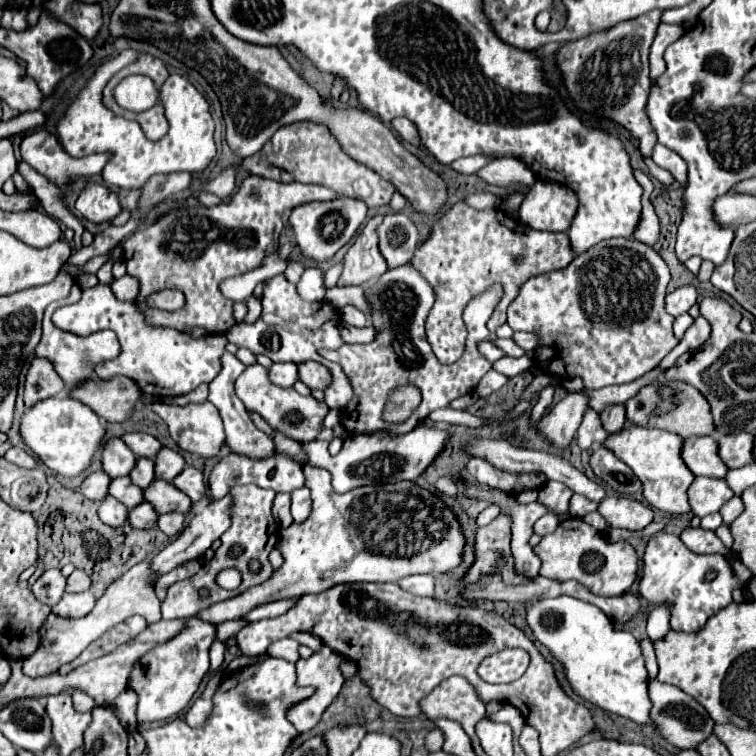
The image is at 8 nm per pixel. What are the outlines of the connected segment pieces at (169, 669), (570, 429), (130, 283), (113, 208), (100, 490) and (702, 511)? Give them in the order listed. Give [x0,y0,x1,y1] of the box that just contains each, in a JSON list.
[[128,618,216,722],[540,388,588,448],[110,274,138,302],[76,184,122,224],[80,472,112,502],[688,476,734,518]]

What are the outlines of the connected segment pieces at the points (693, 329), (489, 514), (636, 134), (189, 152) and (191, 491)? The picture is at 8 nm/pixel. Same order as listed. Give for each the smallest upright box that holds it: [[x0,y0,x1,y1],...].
[[657,316,710,372],[476,504,500,526],[556,10,662,158],[58,50,216,190],[172,466,208,502]]

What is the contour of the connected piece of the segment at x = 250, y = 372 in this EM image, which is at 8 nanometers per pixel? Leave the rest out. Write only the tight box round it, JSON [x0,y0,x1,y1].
[236,363,328,442]

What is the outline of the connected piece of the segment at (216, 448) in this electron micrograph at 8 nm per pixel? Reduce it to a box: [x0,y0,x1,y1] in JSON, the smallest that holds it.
[152,400,226,458]

